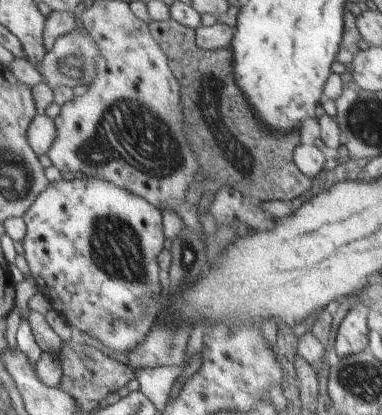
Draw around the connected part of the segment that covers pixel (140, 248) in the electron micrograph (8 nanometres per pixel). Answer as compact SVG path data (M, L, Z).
M83 176L69 180L60 179L52 181L48 184L46 190L42 192L31 204L30 210L21 216L25 224L25 233L22 237L22 252L25 258L29 275L32 276L37 285L39 295L47 298L49 307L54 309L59 315L63 315L69 326L74 325L79 330L84 330L86 334L97 338L100 342L110 350L110 352L128 355L138 351L144 340L144 334L149 332L150 324L154 320L154 292L158 290L158 266L156 266L156 254L160 252L162 244L164 244L164 232L162 232L162 220L160 220L160 212L154 208L143 196L130 192L125 188L116 186L109 180L96 178L93 176Z

